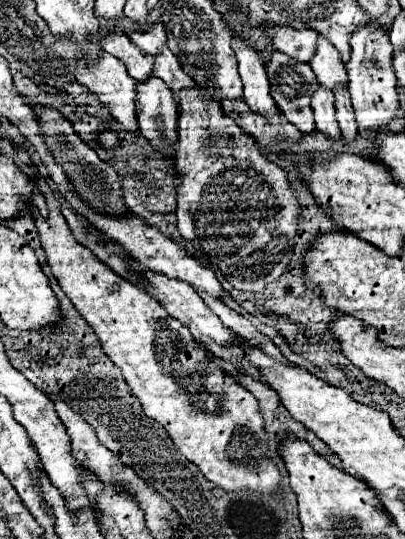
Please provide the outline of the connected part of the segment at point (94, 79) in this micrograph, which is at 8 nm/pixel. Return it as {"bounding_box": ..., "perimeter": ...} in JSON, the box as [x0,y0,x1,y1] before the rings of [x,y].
{"bounding_box":[76,52,140,134],"perimeter":[[[100,52],[98,60],[94,66],[88,66],[84,62],[78,64],[78,70],[76,70],[76,80],[82,82],[90,92],[94,92],[102,104],[108,106],[110,114],[122,124],[122,128],[126,132],[134,132],[134,134],[140,134],[140,128],[138,128],[138,120],[136,120],[136,106],[134,106],[134,98],[136,98],[136,82],[132,80],[132,76],[128,74],[126,66],[110,56],[108,52]]]}

